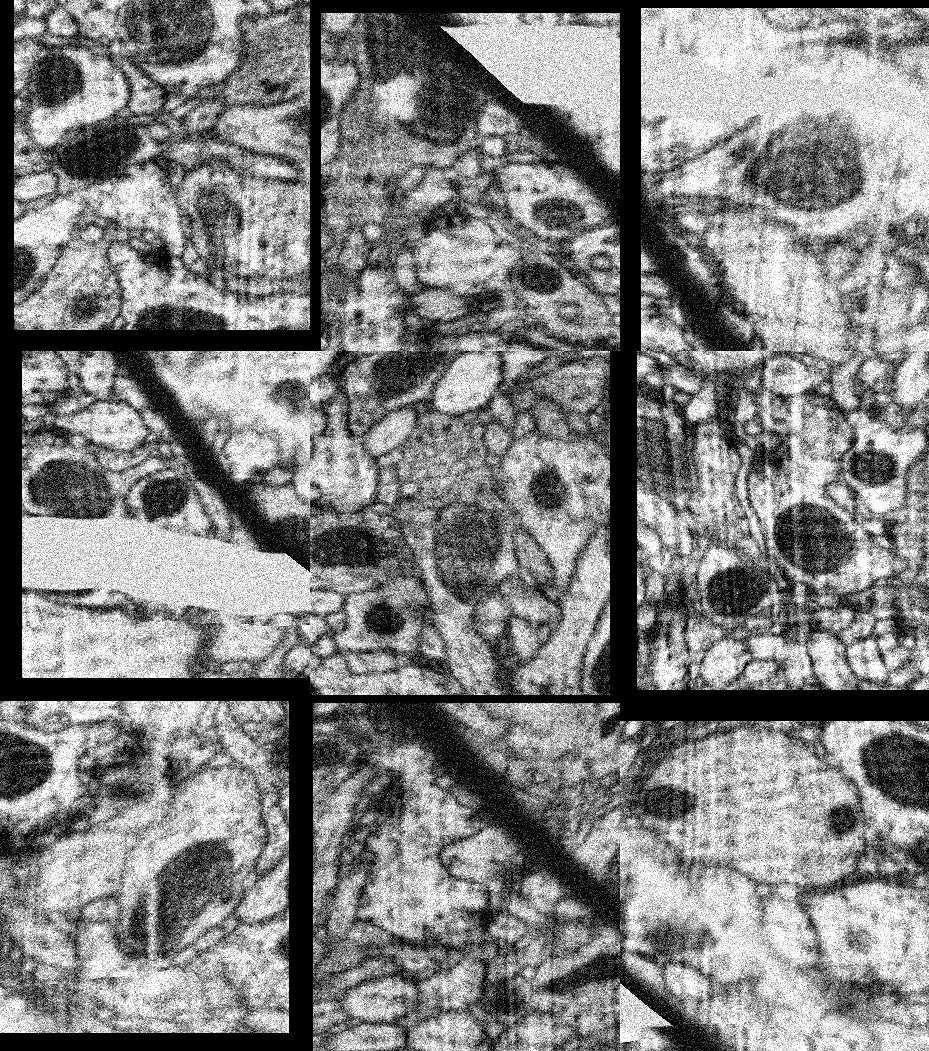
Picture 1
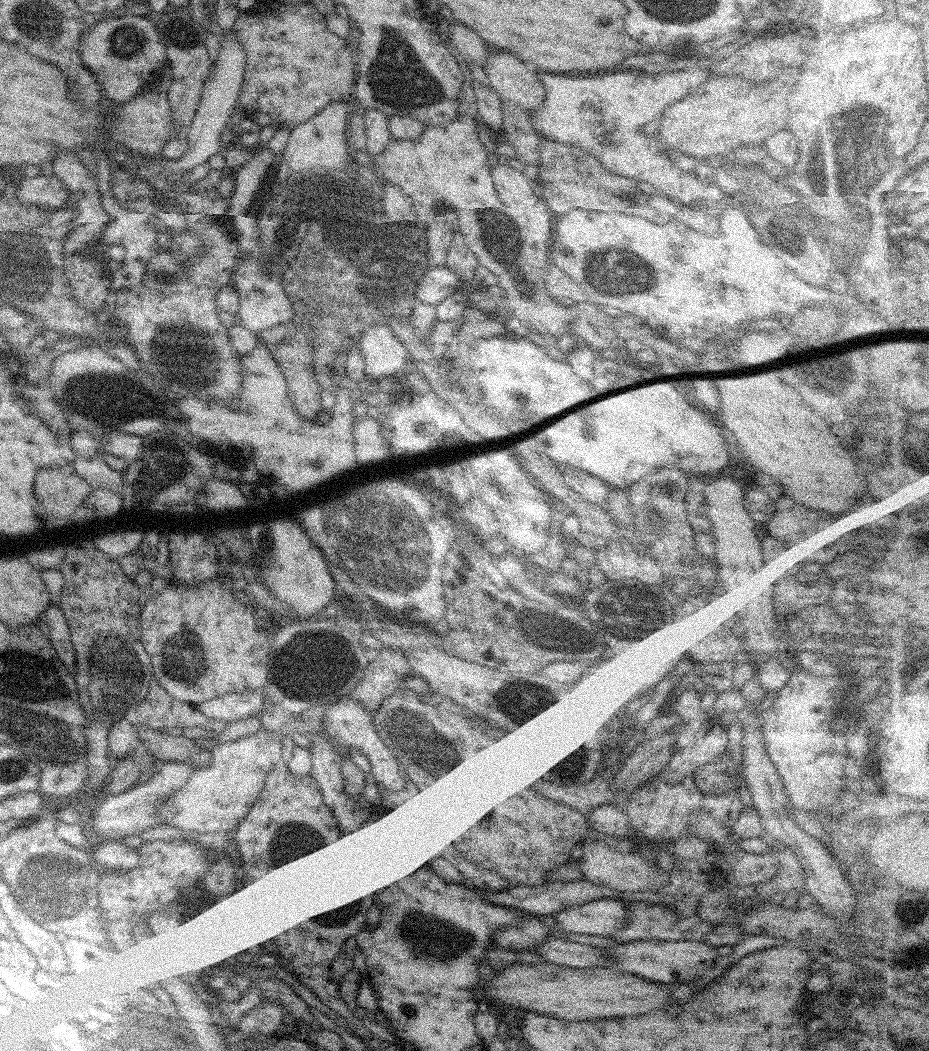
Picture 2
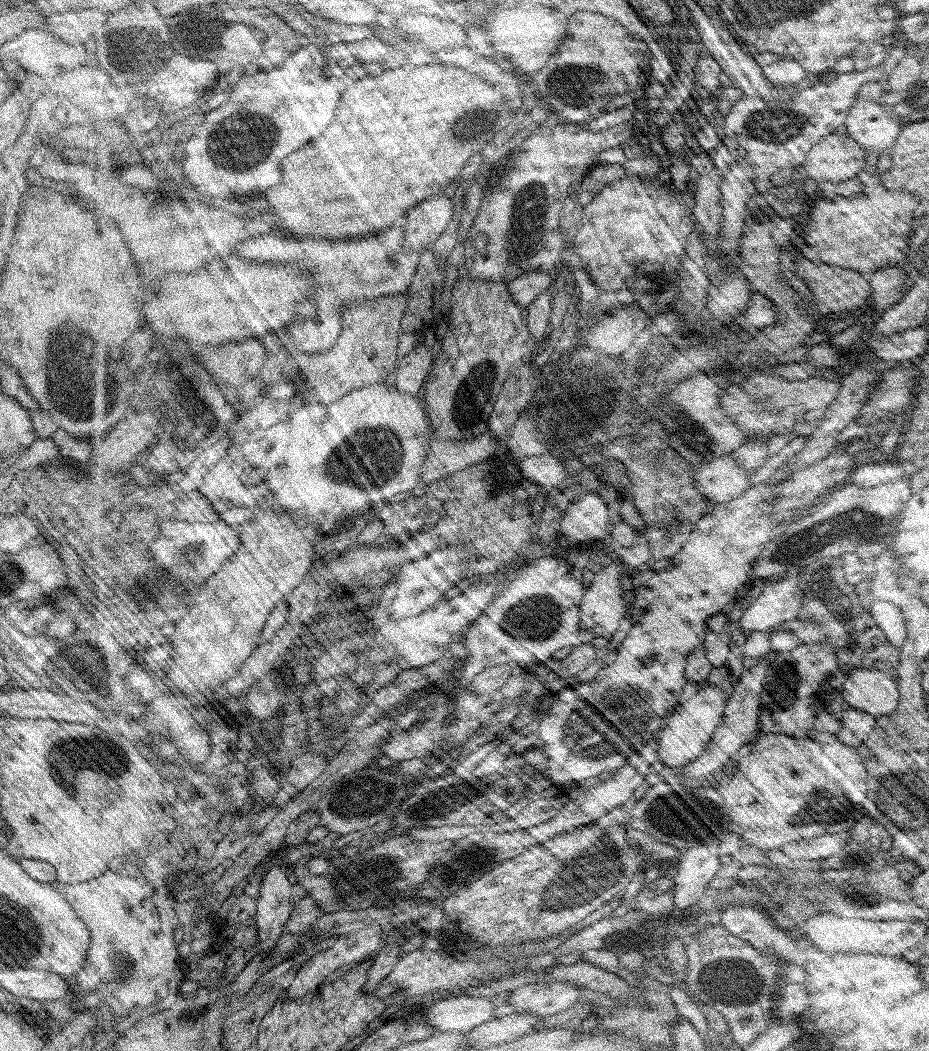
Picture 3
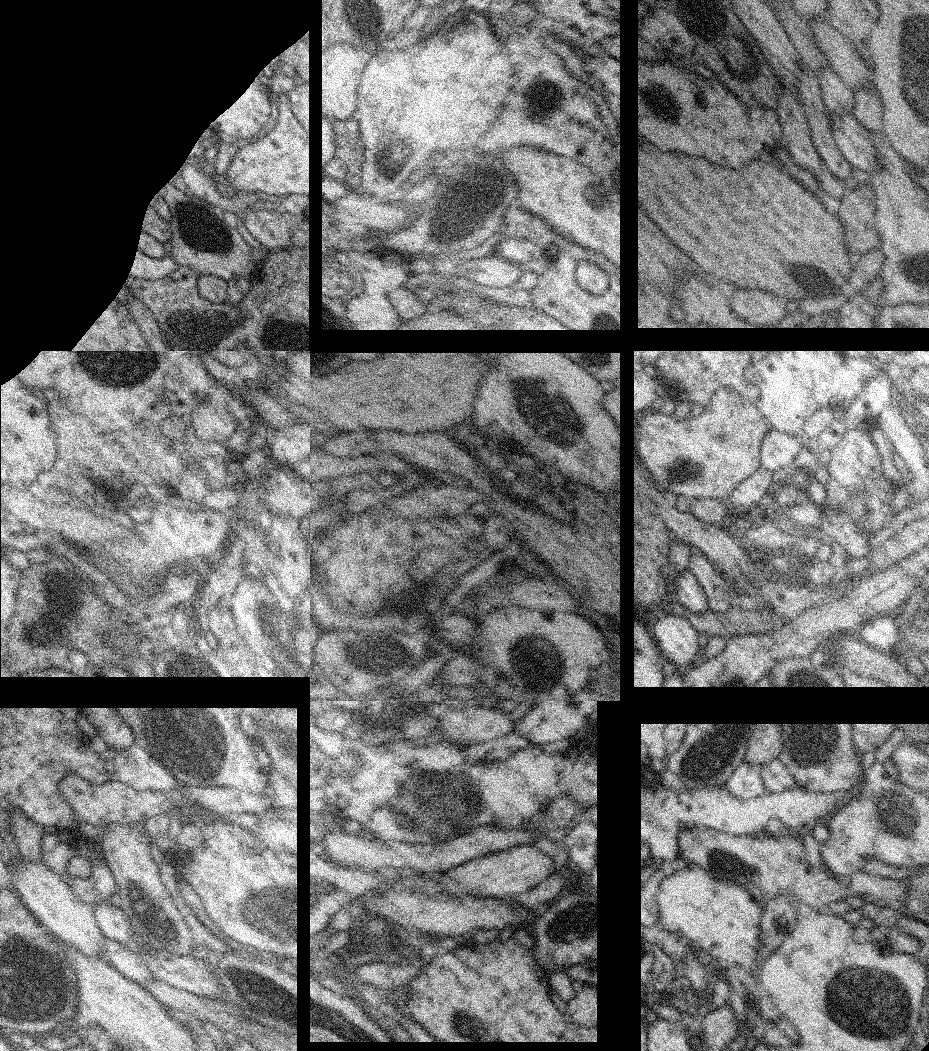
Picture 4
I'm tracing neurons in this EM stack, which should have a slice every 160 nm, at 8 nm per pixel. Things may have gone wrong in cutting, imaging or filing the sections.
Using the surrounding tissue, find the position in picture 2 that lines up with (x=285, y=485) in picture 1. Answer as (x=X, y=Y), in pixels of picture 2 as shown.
(x=306, y=1)

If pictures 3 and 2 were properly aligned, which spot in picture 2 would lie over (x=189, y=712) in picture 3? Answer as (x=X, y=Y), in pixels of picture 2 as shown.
(x=823, y=499)

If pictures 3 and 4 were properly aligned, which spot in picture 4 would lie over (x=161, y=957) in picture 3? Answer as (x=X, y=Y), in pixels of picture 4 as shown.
(x=15, y=501)

